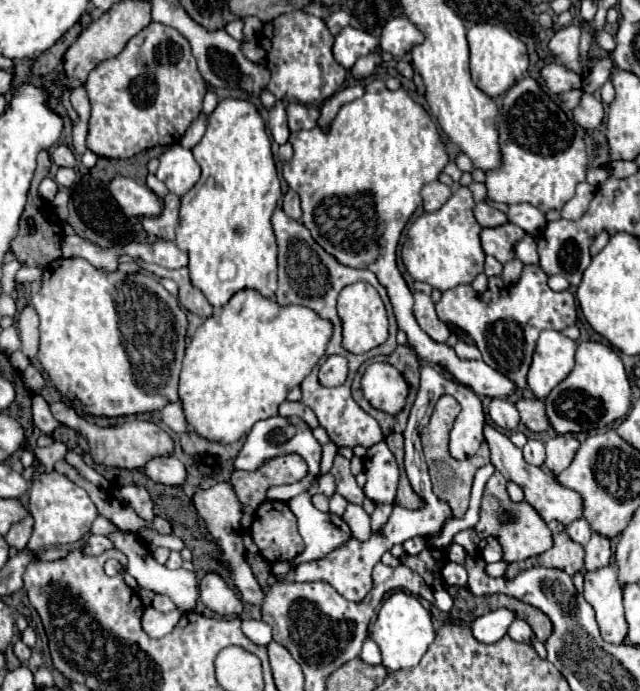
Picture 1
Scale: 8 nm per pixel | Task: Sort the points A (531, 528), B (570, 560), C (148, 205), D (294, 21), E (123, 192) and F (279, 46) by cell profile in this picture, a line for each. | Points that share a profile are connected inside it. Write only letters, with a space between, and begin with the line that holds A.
A
B
C E
D F

